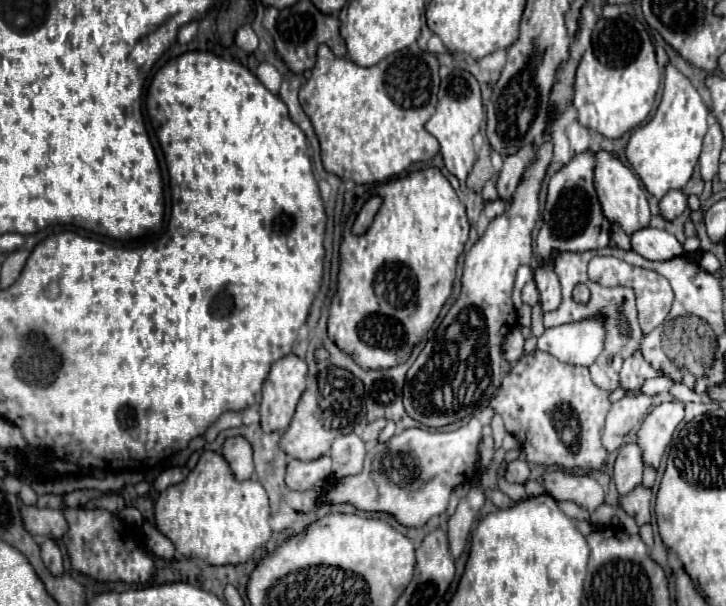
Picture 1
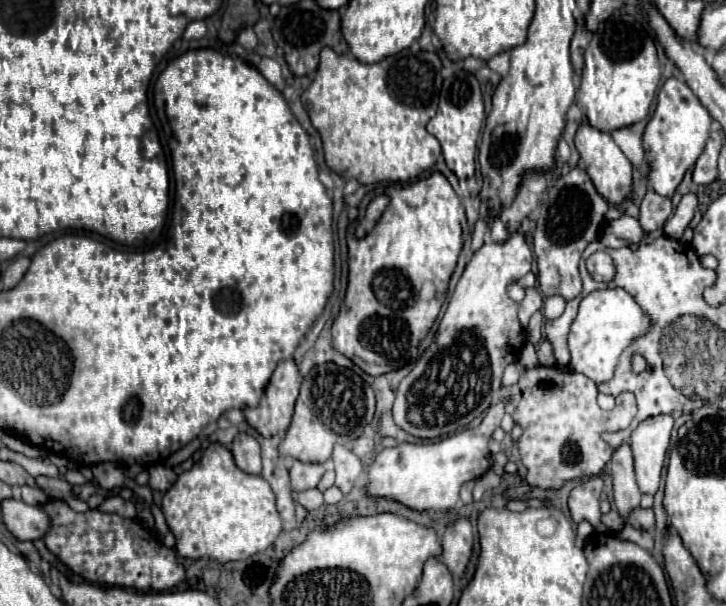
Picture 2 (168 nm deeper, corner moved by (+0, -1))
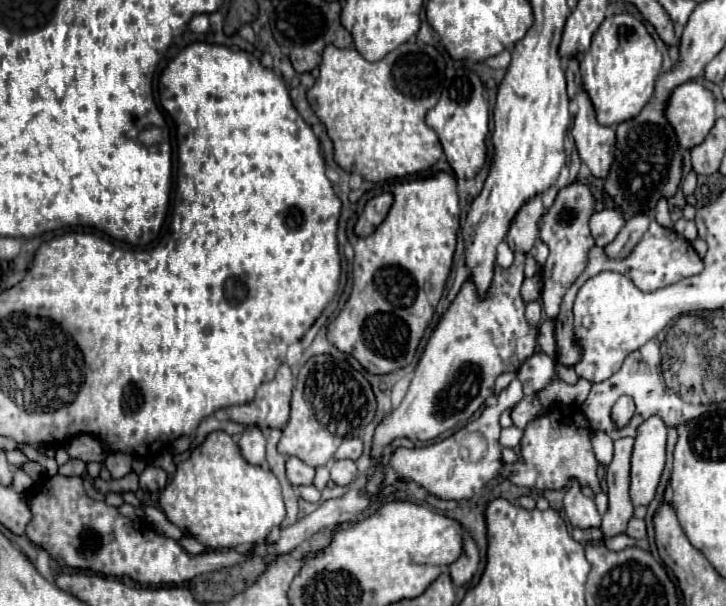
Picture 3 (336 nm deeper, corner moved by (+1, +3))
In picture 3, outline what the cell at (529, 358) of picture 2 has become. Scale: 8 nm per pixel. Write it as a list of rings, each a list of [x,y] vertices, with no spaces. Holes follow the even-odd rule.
[[[545,353],[531,355],[521,369],[517,371],[517,379],[523,383],[525,395],[533,395],[549,385],[549,381],[555,377],[555,359]]]

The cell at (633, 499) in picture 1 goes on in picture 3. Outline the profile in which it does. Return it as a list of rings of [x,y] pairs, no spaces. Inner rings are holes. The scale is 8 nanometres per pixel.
[[[633,517],[633,519],[629,521],[627,535],[629,535],[629,537],[635,537],[635,539],[645,539],[645,537],[647,537],[645,521],[643,521],[643,519],[637,519],[637,517]]]

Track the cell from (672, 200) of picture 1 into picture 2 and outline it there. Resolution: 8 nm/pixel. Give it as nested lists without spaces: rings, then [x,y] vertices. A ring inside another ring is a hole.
[[[648,187],[642,203],[640,203],[640,225],[646,233],[654,233],[654,231],[660,231],[666,223],[666,219],[670,217],[672,213],[672,203],[670,199],[654,193],[654,189]]]

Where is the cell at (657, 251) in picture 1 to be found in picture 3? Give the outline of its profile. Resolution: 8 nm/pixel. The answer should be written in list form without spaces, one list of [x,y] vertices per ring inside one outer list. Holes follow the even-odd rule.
[[[603,209],[595,213],[589,221],[591,235],[599,247],[609,245],[619,235],[623,225],[625,225],[625,217],[617,209]]]

